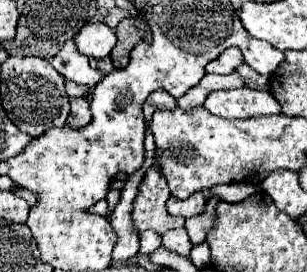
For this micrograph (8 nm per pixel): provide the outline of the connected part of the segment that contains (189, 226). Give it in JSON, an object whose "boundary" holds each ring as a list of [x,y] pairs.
{"boundary":[[[208,199],[208,209],[200,215],[200,217],[190,217],[190,219],[186,219],[186,231],[188,231],[188,237],[190,237],[190,241],[192,241],[192,245],[200,245],[200,243],[204,243],[204,239],[206,239],[206,231],[208,229],[212,229],[212,221],[216,221],[214,219],[214,207],[218,205],[218,201],[210,201]]]}

